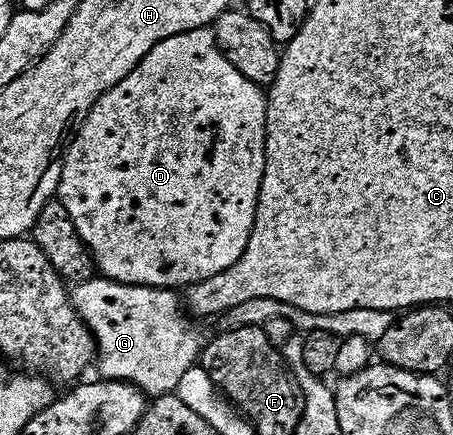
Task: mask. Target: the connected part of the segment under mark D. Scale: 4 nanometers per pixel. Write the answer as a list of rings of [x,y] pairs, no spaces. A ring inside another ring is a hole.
[[[194,29],[191,33],[179,33],[176,37],[158,42],[144,56],[140,66],[121,85],[115,85],[110,92],[100,98],[90,117],[93,125],[84,133],[84,145],[77,147],[76,154],[68,161],[68,169],[66,165],[63,170],[62,197],[64,193],[64,205],[68,208],[65,209],[66,216],[75,223],[78,235],[88,244],[88,249],[92,252],[97,270],[107,280],[116,281],[120,285],[144,285],[149,289],[180,291],[180,288],[183,290],[185,287],[198,284],[199,281],[209,281],[210,278],[227,272],[245,260],[244,252],[250,249],[250,244],[244,239],[244,229],[240,229],[240,233],[224,233],[224,237],[212,237],[212,241],[220,242],[219,245],[215,245],[213,250],[204,248],[204,173],[208,173],[208,169],[224,169],[224,161],[228,161],[228,173],[236,177],[236,189],[240,189],[240,193],[248,193],[248,197],[244,197],[248,205],[252,205],[252,197],[262,197],[262,190],[256,185],[256,181],[264,181],[266,176],[260,170],[260,149],[256,149],[256,153],[248,149],[248,157],[240,157],[240,153],[236,153],[236,169],[232,169],[232,153],[224,153],[224,97],[228,97],[228,93],[240,93],[240,97],[248,97],[248,101],[252,101],[252,109],[256,109],[256,117],[260,117],[260,121],[268,121],[265,90],[253,81],[247,81],[233,67],[230,59],[226,59],[226,55],[220,52],[215,36],[208,29]],[[240,161],[244,161],[244,165],[252,161],[252,169],[244,169]]]

